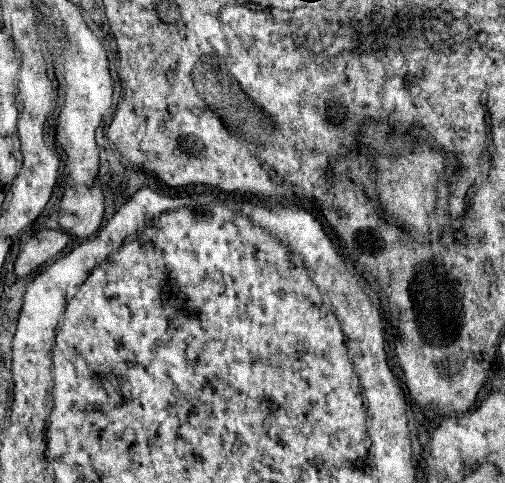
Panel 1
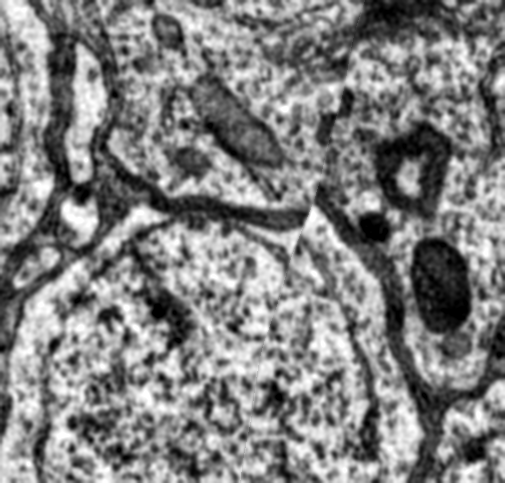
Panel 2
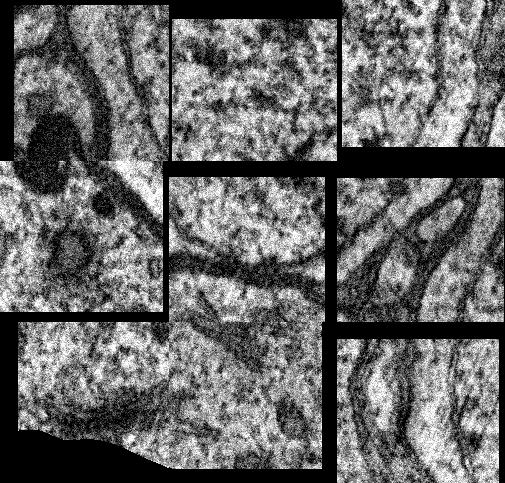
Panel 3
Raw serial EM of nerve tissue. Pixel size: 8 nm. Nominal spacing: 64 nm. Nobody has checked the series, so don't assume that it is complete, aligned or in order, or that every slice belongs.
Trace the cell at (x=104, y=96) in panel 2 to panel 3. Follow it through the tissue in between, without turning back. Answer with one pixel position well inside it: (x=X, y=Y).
(x=380, y=397)

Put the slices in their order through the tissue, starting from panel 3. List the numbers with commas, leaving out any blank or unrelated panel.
3, 2, 1

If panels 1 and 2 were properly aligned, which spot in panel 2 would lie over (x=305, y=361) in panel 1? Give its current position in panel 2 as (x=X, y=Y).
(x=309, y=347)

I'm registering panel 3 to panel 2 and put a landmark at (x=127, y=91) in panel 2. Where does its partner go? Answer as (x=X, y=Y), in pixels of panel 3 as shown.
(x=343, y=394)

